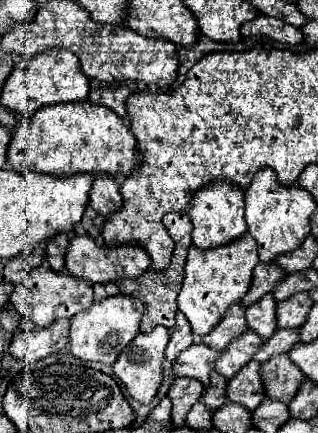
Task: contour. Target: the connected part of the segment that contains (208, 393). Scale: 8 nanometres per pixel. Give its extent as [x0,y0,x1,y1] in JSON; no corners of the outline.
[202,372,226,412]

